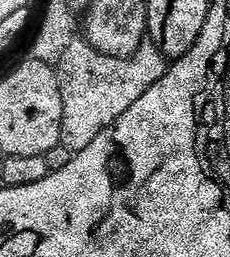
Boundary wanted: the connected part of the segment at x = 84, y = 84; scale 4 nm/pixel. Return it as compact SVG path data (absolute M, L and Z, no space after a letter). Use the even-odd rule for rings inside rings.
M77 37L69 44L62 59L55 66L59 89L63 93L63 129L61 146L75 153L84 153L93 146L95 137L111 125L165 75L167 60L165 54L151 41L139 45L131 57L107 57L99 53L84 38Z

